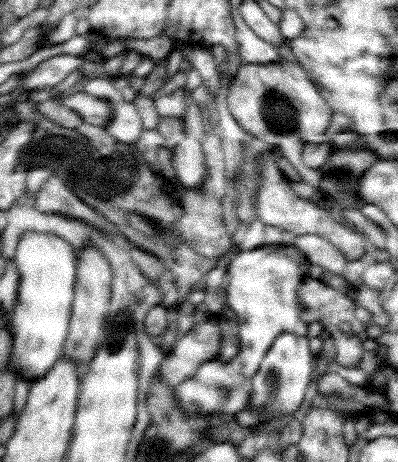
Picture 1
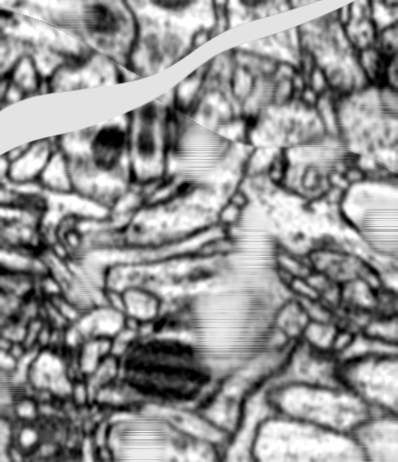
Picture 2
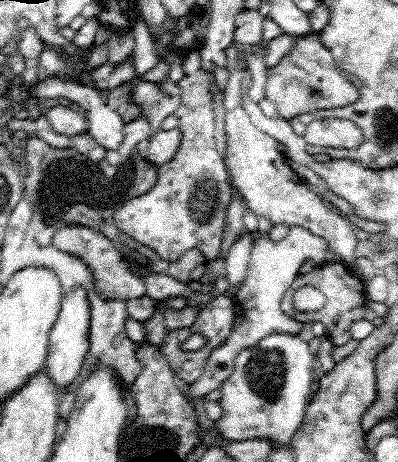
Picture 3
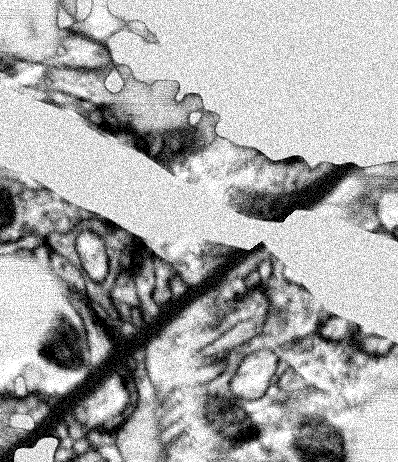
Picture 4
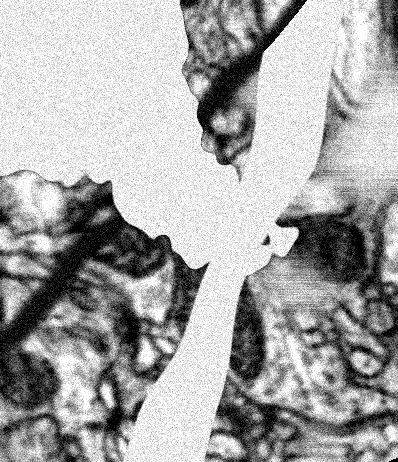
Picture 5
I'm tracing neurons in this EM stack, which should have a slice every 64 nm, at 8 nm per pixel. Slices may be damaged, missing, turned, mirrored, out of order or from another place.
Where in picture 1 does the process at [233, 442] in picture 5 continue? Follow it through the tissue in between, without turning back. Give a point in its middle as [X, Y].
[253, 14]

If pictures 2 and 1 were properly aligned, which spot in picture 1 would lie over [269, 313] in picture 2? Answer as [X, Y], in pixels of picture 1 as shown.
[166, 271]

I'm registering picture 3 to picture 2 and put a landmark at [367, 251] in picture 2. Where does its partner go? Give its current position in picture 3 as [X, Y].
[237, 350]

